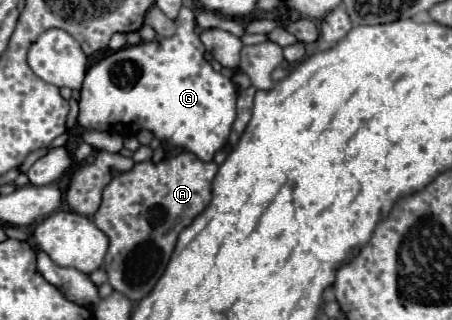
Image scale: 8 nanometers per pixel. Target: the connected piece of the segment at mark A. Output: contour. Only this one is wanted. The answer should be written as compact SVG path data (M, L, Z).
M177 153L159 163L153 163L153 161L135 163L131 171L119 173L117 177L113 177L113 181L103 191L103 203L93 215L93 221L109 237L109 251L105 255L103 269L107 271L109 285L115 291L127 295L127 299L131 299L133 303L143 299L143 295L151 293L151 287L155 287L155 283L159 281L159 275L163 275L171 259L171 251L175 249L179 233L183 231L183 227L191 225L193 219L201 215L209 205L211 183L217 171L219 171L219 165L215 161L203 163L193 153Z

